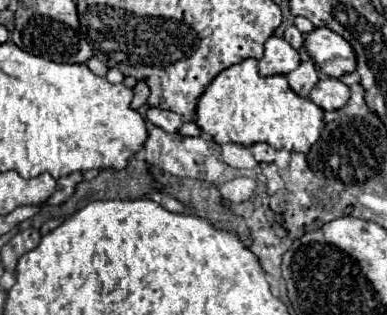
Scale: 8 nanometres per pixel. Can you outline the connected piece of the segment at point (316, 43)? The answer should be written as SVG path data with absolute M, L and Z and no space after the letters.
M316 27L306 35L306 49L314 63L330 77L356 71L356 53L352 45L328 27Z

